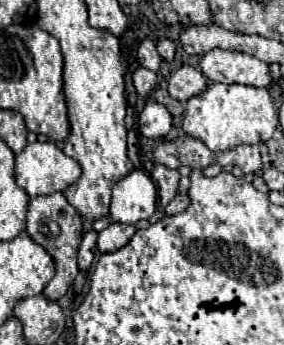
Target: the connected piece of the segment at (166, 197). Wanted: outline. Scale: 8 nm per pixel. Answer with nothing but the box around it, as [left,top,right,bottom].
[150,165,180,205]

